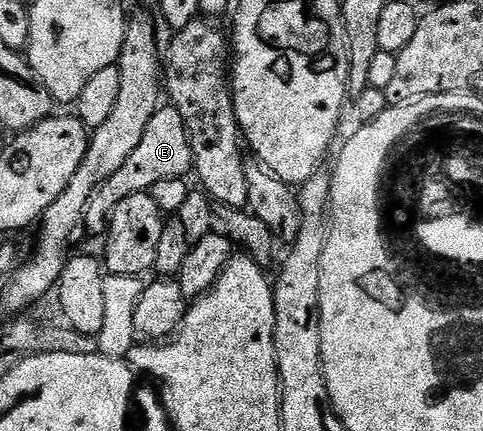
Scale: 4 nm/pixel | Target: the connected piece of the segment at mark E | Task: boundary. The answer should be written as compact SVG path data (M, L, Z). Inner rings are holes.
M171 103L165 104L156 110L154 119L150 119L150 127L146 127L146 135L142 135L142 143L138 143L130 159L126 159L126 164L114 171L114 175L110 175L110 179L106 179L106 183L102 183L90 199L88 211L84 214L87 232L103 234L106 222L118 203L122 203L122 199L135 193L147 193L154 187L154 183L162 183L162 179L187 178L192 172L192 148L182 123L182 115L178 115Z

